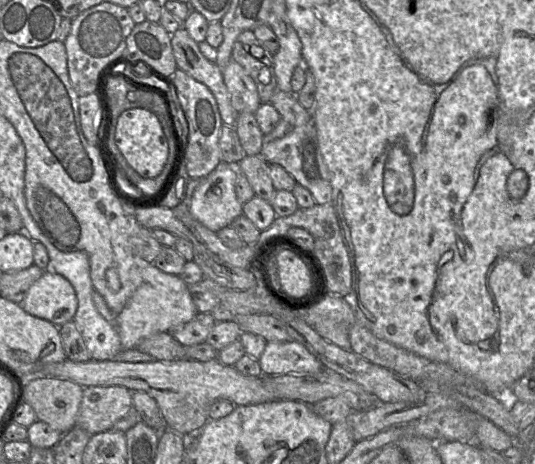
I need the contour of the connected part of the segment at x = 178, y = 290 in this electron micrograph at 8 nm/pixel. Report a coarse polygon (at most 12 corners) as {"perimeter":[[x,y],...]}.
{"perimeter":[[153,264],[116,316],[123,350],[189,322],[188,285]]}

